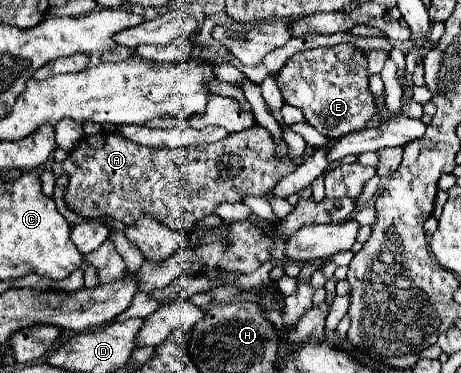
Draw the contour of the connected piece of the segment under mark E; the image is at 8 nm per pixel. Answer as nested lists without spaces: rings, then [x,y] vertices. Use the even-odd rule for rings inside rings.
[[[350,43],[294,53],[276,73],[276,81],[284,101],[298,107],[306,123],[328,139],[364,129],[374,113],[374,95],[368,87],[368,59],[362,51],[360,55],[352,55]]]

